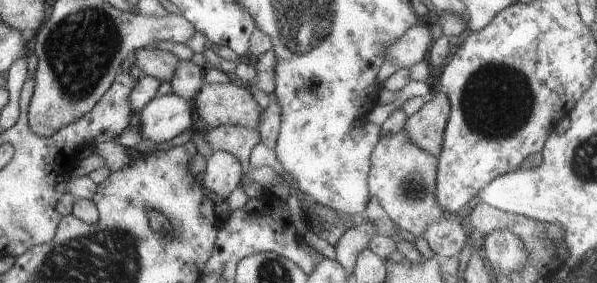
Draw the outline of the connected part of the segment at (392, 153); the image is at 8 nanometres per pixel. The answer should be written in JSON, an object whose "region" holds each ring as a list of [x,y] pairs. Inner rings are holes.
{"region":[[[406,132],[390,139],[382,138],[372,155],[372,169],[369,170],[369,191],[377,197],[380,205],[396,227],[410,231],[415,237],[423,237],[428,224],[444,216],[436,197],[438,156],[430,155],[409,139]]]}

